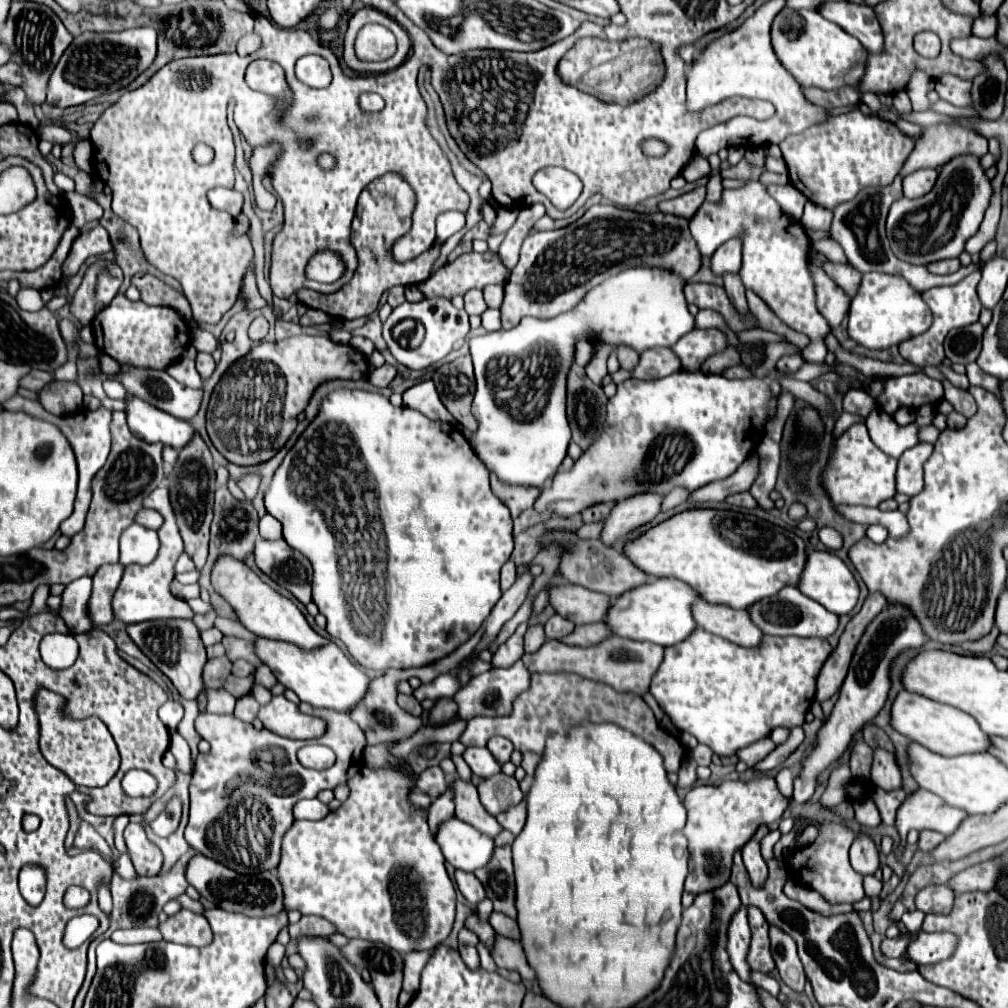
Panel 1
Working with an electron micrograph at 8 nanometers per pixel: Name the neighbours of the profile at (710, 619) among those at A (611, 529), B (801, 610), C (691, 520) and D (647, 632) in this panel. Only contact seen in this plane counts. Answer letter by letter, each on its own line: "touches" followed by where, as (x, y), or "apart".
A: apart
B: touches (753, 622)
C: touches (722, 604)
D: touches (691, 612)

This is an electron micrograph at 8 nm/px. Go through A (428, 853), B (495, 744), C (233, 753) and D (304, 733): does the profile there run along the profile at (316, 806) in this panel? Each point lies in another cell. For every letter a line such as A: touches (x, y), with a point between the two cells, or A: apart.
A: touches (312, 820)
B: apart
C: touches (297, 802)
D: apart

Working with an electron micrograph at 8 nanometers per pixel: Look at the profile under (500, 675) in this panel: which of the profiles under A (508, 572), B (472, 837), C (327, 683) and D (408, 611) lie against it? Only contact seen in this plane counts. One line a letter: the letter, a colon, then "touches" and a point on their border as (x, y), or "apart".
A: apart
B: apart
C: apart
D: apart

